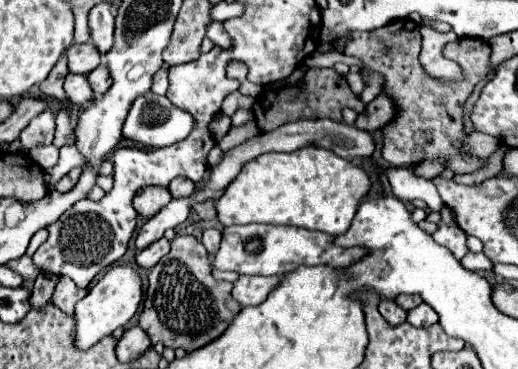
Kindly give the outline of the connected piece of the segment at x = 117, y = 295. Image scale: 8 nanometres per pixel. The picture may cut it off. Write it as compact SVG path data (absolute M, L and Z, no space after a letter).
M113 266L95 286L89 288L89 294L75 306L75 348L87 350L101 338L109 336L113 330L125 326L135 316L139 302L141 280L137 272L129 266Z

